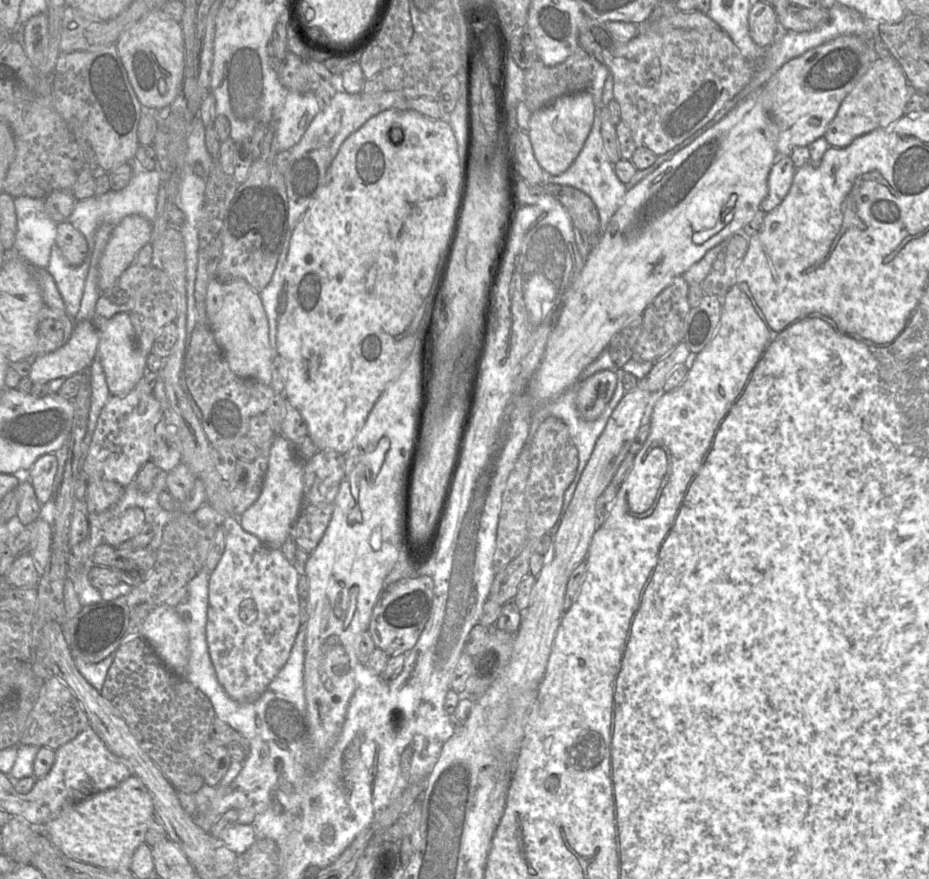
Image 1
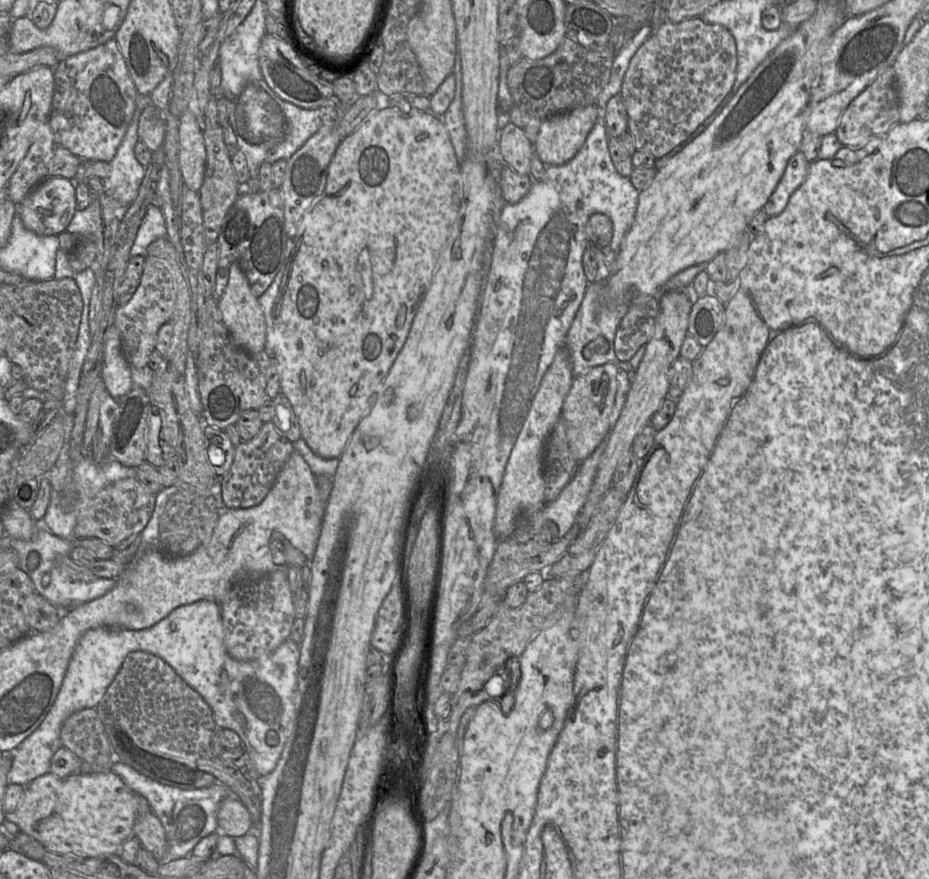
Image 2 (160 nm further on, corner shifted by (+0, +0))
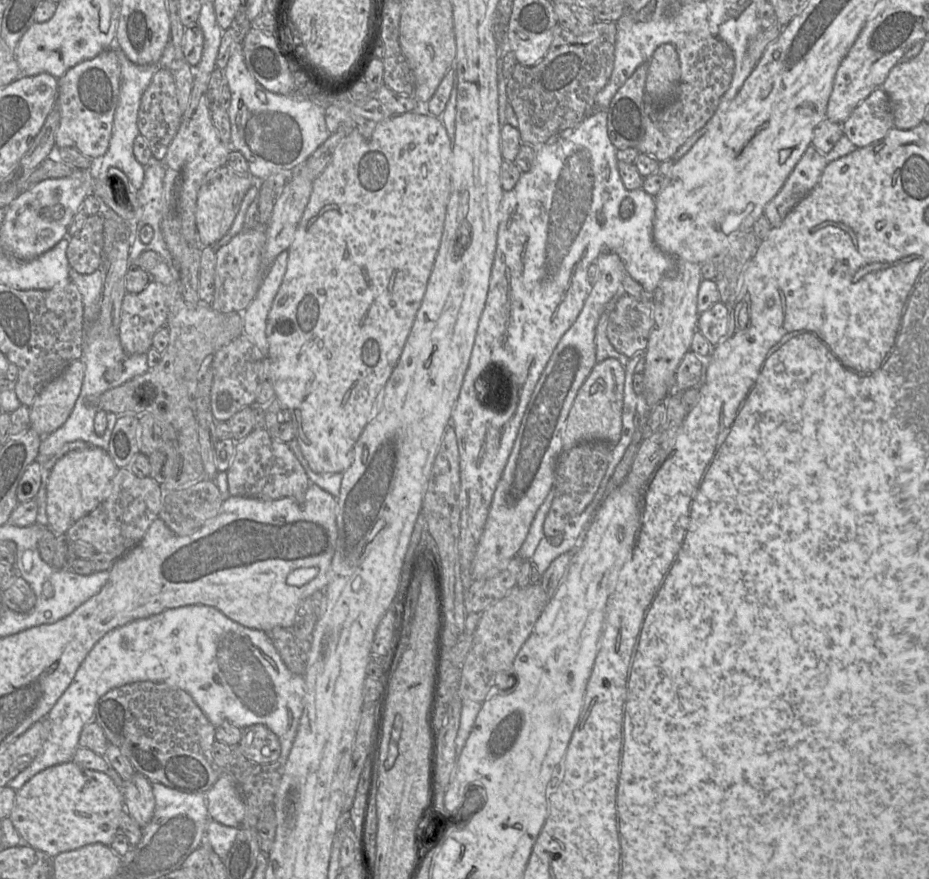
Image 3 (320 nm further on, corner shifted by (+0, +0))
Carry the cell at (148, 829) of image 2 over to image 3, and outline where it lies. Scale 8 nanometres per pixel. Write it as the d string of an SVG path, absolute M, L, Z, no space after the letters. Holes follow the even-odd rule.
M136 772L129 781L124 782L122 793L125 810L144 828L151 821L155 810L155 797L150 780Z

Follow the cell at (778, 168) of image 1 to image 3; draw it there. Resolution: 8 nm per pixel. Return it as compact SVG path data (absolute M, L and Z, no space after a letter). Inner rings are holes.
M811 145L806 149L780 191L765 206L763 215L772 227L780 226L786 216L813 190L827 165L826 155Z

